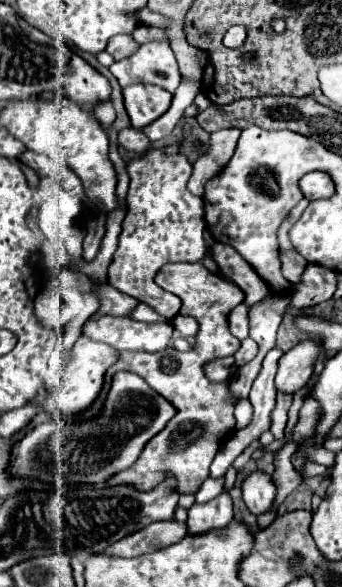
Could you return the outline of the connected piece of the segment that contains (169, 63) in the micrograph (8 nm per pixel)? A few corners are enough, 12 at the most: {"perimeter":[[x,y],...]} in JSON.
{"perimeter":[[164,41],[112,63],[122,87],[144,81],[174,93],[180,71]]}

